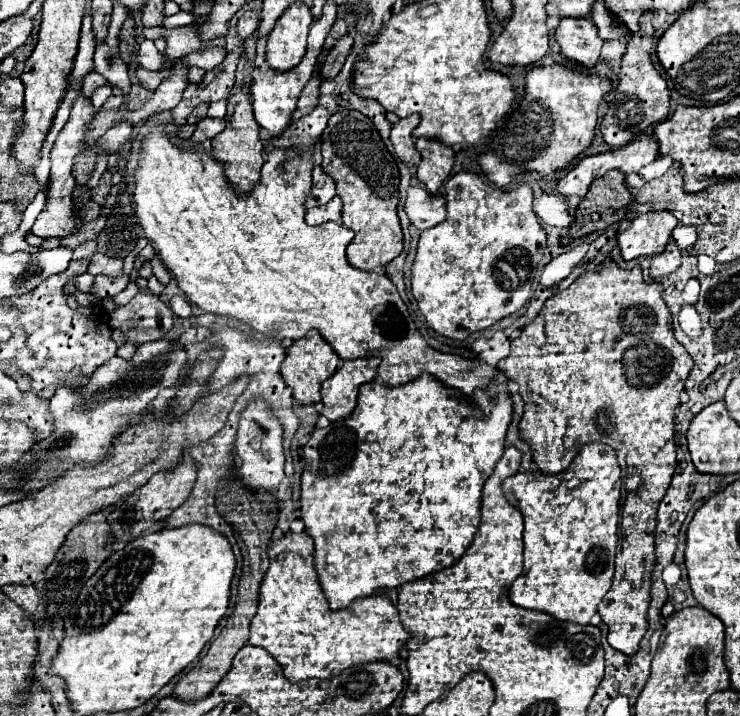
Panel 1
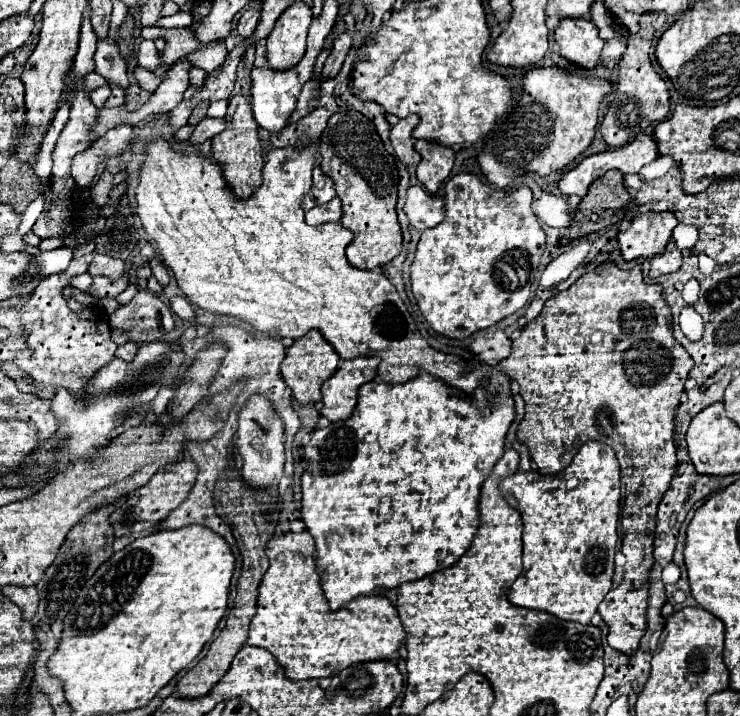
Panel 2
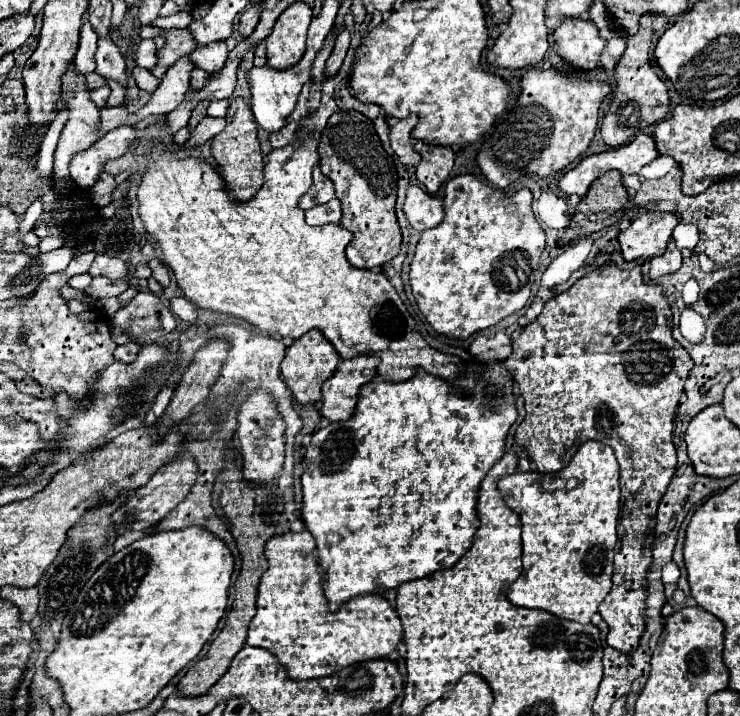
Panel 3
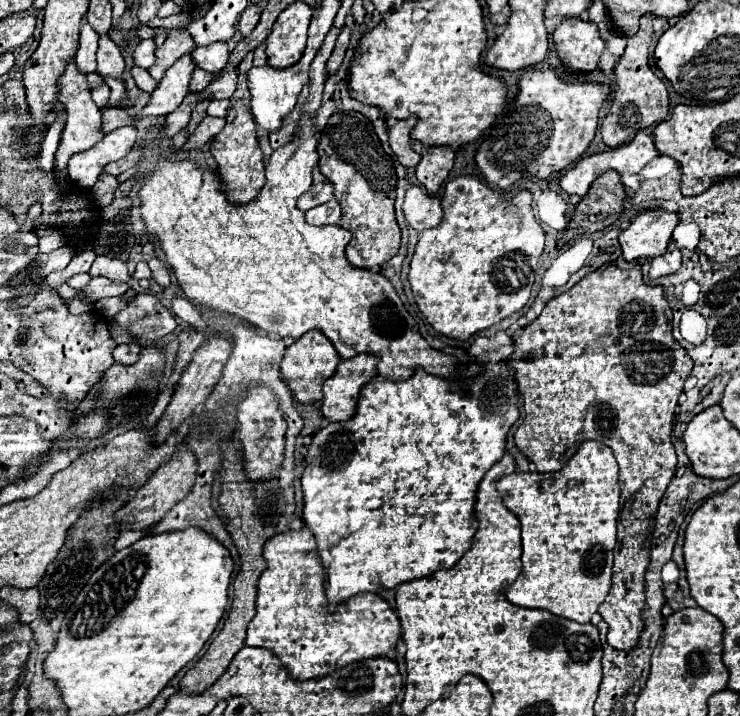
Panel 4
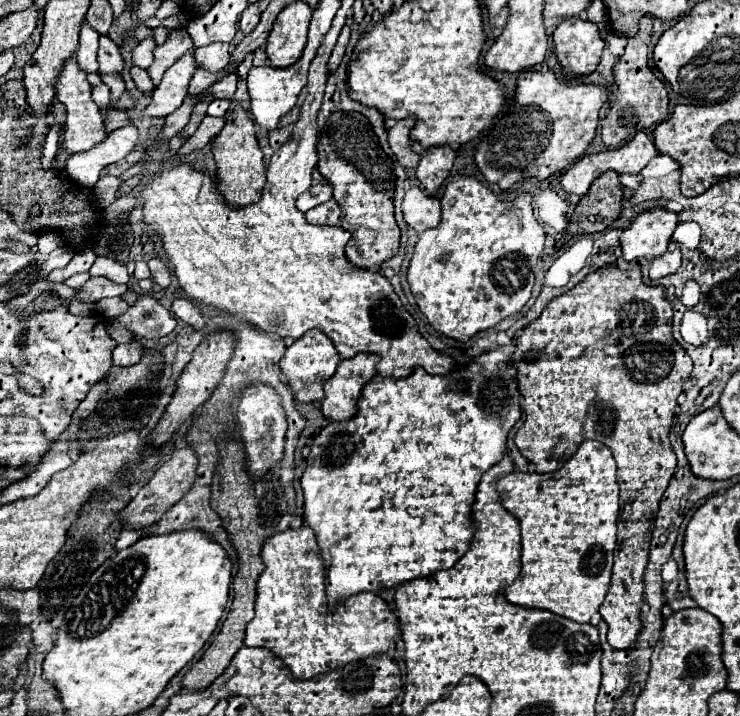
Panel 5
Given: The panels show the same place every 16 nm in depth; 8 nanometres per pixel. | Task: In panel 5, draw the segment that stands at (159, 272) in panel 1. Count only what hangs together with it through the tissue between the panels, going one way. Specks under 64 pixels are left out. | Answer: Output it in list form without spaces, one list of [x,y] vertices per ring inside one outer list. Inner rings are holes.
[[[160,258],[148,260],[148,266],[150,266],[150,272],[152,272],[152,280],[156,284],[160,284],[162,288],[168,288],[170,286],[170,270],[168,270],[168,266]]]

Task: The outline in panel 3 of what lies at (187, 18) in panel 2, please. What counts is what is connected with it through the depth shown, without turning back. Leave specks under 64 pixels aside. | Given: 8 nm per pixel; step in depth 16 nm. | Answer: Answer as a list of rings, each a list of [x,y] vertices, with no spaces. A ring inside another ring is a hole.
[[[178,12],[178,14],[174,14],[174,16],[168,16],[168,18],[160,18],[160,20],[156,20],[156,26],[158,28],[186,28],[186,26],[190,26],[192,24],[192,14],[188,14],[188,12]]]

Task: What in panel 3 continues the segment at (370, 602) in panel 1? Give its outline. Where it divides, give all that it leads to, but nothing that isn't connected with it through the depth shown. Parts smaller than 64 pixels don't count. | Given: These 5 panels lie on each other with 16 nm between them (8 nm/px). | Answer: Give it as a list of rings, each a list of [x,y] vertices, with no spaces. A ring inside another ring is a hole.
[[[308,530],[270,538],[266,558],[270,566],[258,586],[258,612],[248,626],[246,644],[272,652],[292,680],[332,676],[350,664],[390,658],[398,650],[404,630],[386,598],[378,594],[358,596],[344,608],[330,612],[322,590],[316,544]]]

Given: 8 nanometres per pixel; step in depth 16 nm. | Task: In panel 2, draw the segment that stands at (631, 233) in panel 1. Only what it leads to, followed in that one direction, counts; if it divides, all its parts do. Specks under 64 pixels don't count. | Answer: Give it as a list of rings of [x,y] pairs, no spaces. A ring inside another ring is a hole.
[[[646,212],[632,220],[630,228],[618,234],[624,260],[648,258],[664,252],[678,220],[672,212]]]

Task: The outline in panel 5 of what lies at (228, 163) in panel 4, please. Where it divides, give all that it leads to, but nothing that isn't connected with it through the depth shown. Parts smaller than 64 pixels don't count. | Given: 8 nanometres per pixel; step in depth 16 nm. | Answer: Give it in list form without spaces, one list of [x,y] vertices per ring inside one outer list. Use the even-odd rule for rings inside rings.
[[[238,106],[228,112],[226,116],[226,126],[224,130],[214,138],[212,142],[212,154],[218,164],[218,180],[220,180],[220,194],[232,204],[232,206],[244,206],[250,204],[252,200],[258,200],[266,176],[264,176],[264,156],[256,140],[256,124],[252,120],[252,114]]]

